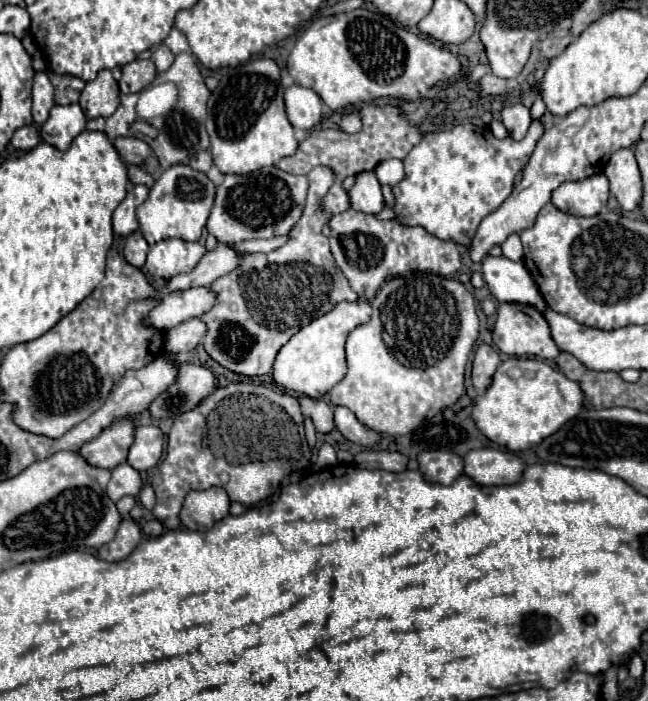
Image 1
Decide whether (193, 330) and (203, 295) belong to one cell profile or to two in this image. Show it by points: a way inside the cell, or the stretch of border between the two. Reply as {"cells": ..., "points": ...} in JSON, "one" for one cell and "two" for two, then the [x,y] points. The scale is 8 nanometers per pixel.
{"cells":"two","points":[[164,332],[176,327],[179,323],[183,323],[183,321],[188,321],[195,317],[201,318]]}

